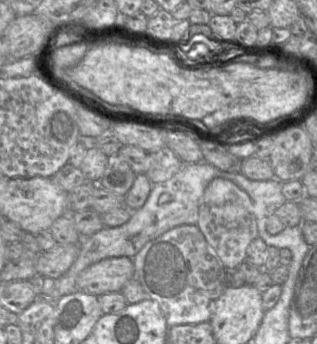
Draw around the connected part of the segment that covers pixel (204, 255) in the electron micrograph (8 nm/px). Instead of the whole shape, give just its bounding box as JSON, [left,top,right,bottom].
[132,225,228,327]

